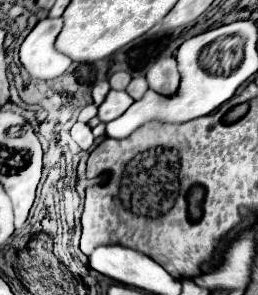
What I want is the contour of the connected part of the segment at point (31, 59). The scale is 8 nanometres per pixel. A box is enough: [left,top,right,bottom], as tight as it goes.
[19,19,71,79]

